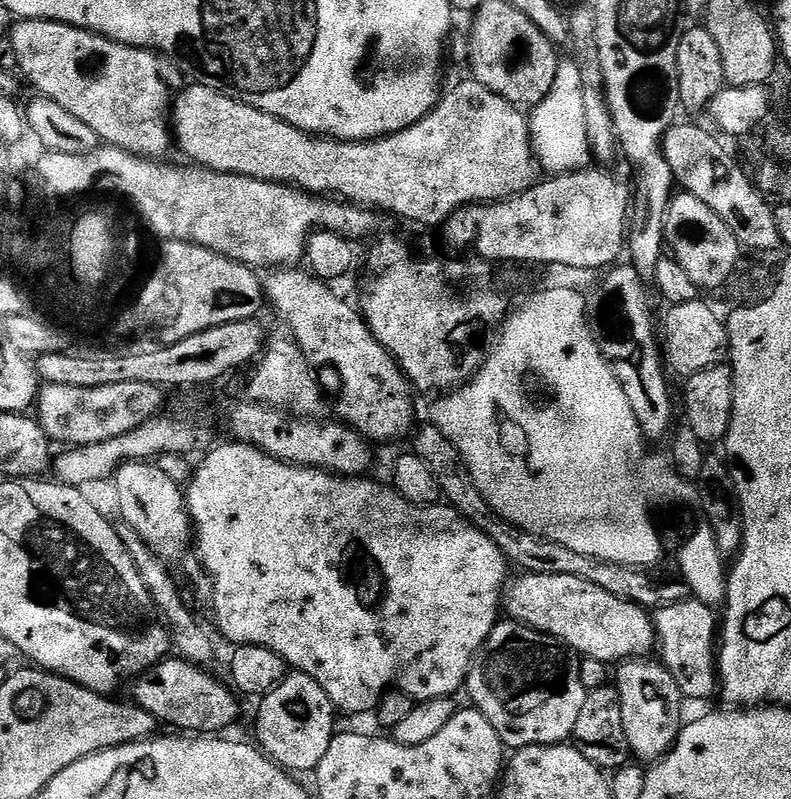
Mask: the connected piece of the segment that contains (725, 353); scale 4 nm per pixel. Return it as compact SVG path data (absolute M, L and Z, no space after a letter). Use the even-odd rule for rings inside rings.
M699 299L671 305L664 316L664 324L662 320L662 351L666 364L680 378L693 376L695 372L712 368L715 364L723 364L730 356L728 325L723 319L716 317L716 312L710 305L704 303L703 299Z

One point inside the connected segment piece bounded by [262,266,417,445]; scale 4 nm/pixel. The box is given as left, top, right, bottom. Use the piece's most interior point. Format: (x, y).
(375, 397)

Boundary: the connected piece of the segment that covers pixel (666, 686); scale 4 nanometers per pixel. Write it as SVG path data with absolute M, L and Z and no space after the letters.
M656 658L625 660L615 669L614 687L622 698L622 726L626 726L633 757L640 762L655 762L667 756L682 731L682 697L672 671Z

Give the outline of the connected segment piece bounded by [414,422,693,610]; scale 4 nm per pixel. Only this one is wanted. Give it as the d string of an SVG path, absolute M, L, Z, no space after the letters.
M428 422L428 425L422 428L415 433L414 451L426 462L426 466L430 466L430 470L434 470L443 499L449 505L454 506L456 511L466 517L475 528L483 530L502 550L509 565L516 567L517 564L524 572L570 574L574 578L586 578L586 582L594 582L594 586L602 586L602 590L614 594L614 598L634 602L645 610L655 610L667 604L682 602L693 595L688 581L675 571L674 573L663 572L663 567L660 566L635 568L625 564L606 562L602 558L590 558L586 554L577 554L558 542L547 540L545 536L530 534L512 523L511 520L502 519L486 502L482 490L478 490L458 446L454 446L454 442L450 442L450 438L446 438L446 434L442 434L442 430L438 430L435 423Z

